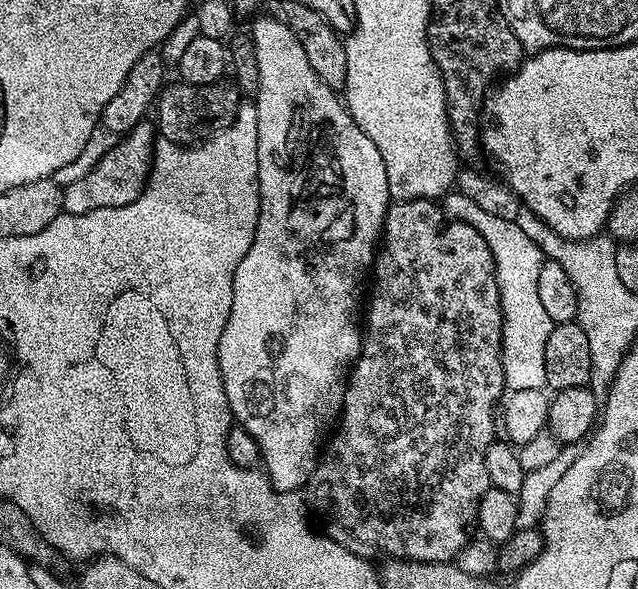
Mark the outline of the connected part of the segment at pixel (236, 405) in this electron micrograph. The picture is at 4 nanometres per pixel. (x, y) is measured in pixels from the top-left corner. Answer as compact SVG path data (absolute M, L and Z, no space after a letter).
M257 16L255 18L257 21L253 23L252 29L250 28L250 36L254 43L254 51L258 55L258 87L260 88L254 95L254 104L256 106L256 114L258 115L258 187L260 188L260 214L258 215L258 223L256 224L254 243L250 243L250 251L246 255L246 259L242 259L242 263L238 263L238 271L234 275L234 299L230 303L230 319L226 319L226 327L222 331L222 339L218 343L218 367L222 375L222 383L226 387L226 399L232 408L232 416L235 424L239 428L250 431L250 435L254 435L254 439L260 448L260 459L263 468L266 470L268 478L272 480L273 487L280 493L295 493L303 490L307 486L310 475L316 469L316 462L321 456L322 446L326 441L326 434L337 424L344 407L344 393L348 389L350 370L355 365L356 358L360 355L360 347L362 344L362 297L360 301L360 288L363 285L365 288L366 282L369 280L372 272L372 266L375 262L378 246L384 232L384 216L388 214L390 198L388 195L388 180L386 179L386 163L382 163L382 154L378 152L378 147L374 147L374 143L370 143L368 136L354 123L354 119L348 114L347 105L338 96L337 90L326 87L326 83L322 83L322 79L318 79L318 71L314 71L314 67L310 67L310 62L306 59L306 51L302 51L302 43L298 43L298 35L294 35L294 31L290 31L288 24L279 16L259 17Z

